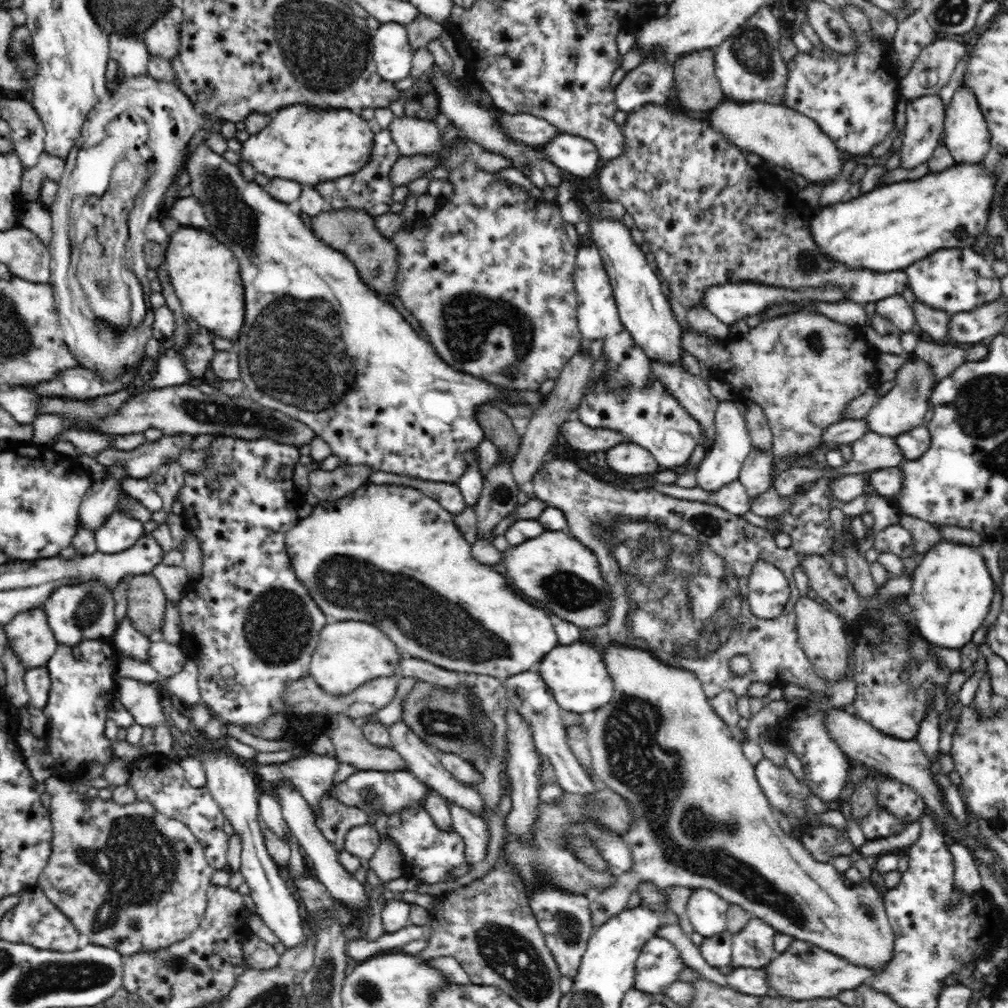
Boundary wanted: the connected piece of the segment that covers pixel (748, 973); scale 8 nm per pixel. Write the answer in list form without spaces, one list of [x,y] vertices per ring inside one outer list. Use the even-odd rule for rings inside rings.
[[[733,967],[729,974],[726,974],[727,986],[742,994],[752,996],[776,997],[774,989],[770,987],[766,967]]]

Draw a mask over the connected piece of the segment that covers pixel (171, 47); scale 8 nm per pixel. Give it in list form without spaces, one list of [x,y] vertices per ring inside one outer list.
[[[180,4],[172,5],[160,15],[147,29],[141,32],[149,55],[160,55],[171,60],[178,55],[182,42],[179,28],[183,19]]]

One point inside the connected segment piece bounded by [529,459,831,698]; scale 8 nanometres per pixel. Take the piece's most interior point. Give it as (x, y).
(691, 606)

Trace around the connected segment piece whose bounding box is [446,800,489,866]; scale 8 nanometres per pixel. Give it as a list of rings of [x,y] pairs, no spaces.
[[[446,800],[446,804],[453,820],[454,830],[465,842],[465,862],[475,866],[486,856],[489,840],[487,824],[484,818],[472,814],[468,808],[462,808],[449,800]]]

